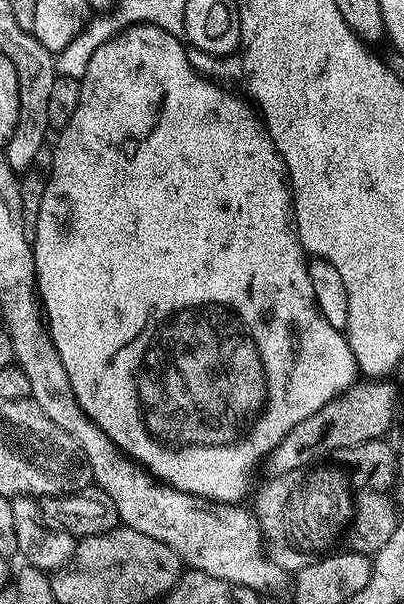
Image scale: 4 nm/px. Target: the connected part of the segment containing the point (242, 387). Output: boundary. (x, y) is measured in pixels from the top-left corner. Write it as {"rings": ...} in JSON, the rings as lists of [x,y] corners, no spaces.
{"rings":[[[134,22],[132,26],[126,31],[119,32],[118,35],[111,36],[110,39],[103,40],[90,53],[89,60],[85,63],[85,75],[80,76],[79,105],[75,109],[71,121],[67,121],[67,125],[56,136],[57,143],[55,142],[53,147],[53,167],[48,172],[49,180],[45,186],[43,201],[39,201],[39,205],[35,209],[37,232],[32,232],[31,235],[33,260],[37,274],[37,293],[47,320],[49,336],[53,338],[53,344],[63,361],[63,367],[67,369],[67,377],[71,381],[73,392],[81,407],[89,414],[89,419],[95,421],[103,429],[103,433],[107,433],[115,441],[117,447],[120,447],[129,458],[136,459],[151,475],[158,477],[168,486],[178,487],[180,491],[200,495],[204,499],[211,499],[214,503],[237,503],[241,501],[245,495],[245,490],[249,487],[249,473],[253,466],[256,463],[258,466],[266,455],[274,451],[279,445],[279,441],[283,437],[287,437],[290,429],[299,425],[299,421],[303,421],[303,417],[311,417],[311,413],[323,409],[323,405],[327,405],[327,401],[331,401],[337,395],[342,395],[348,387],[353,386],[359,375],[357,362],[349,348],[348,338],[342,332],[335,330],[322,317],[317,308],[315,289],[311,289],[307,252],[301,248],[301,242],[297,239],[293,221],[293,196],[285,162],[283,157],[279,157],[273,139],[269,135],[269,130],[266,129],[260,114],[244,98],[241,100],[239,96],[224,91],[220,87],[220,85],[222,86],[220,82],[214,81],[202,72],[195,70],[191,61],[187,61],[185,44],[180,43],[174,35],[167,33],[153,23]]]}

